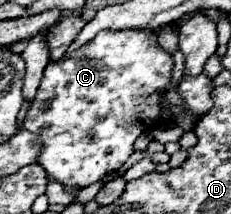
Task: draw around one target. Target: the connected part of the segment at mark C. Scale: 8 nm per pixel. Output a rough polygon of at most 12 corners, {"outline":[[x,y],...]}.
{"outline":[[155,31],[49,61],[21,125],[51,181],[117,171],[167,105]]}

